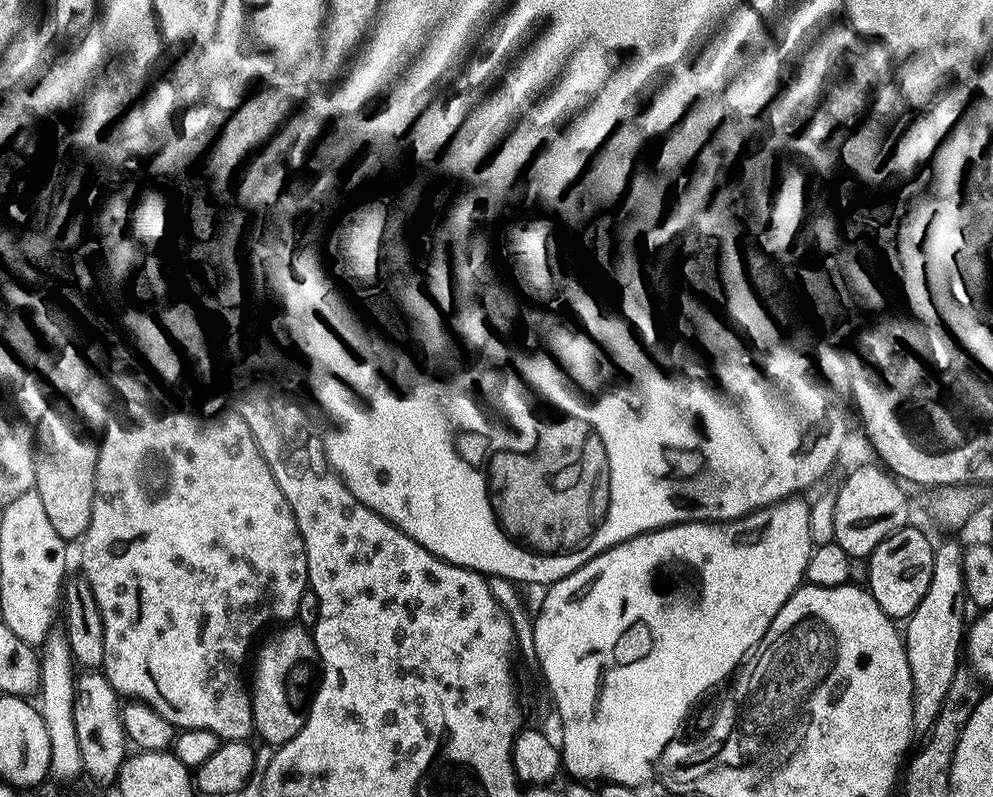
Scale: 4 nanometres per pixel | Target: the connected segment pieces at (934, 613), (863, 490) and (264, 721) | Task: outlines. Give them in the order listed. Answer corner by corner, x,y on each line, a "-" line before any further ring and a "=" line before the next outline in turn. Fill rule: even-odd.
944,544
935,549
934,574
930,578
930,586
926,586
926,594
922,602
907,617
908,629
903,629
904,645
908,651
908,661
912,671
912,713
916,723
915,731
927,733
940,714
940,703
946,698
946,694
952,689
952,680
958,675
959,664
962,664
962,641
966,636
966,619
964,620
964,608
966,609
966,597
964,595
964,575
962,574
962,562
960,561
961,545
=
876,462
864,464
843,479
840,488
837,487
834,492
837,496
834,504
834,543
842,546
853,561
860,562
872,555
878,542
909,523
908,500
899,488
901,485
897,477
=
284,626
273,632
276,633
261,646
260,653
259,648
255,653
256,673
250,676
250,695
255,735
271,746
279,746
290,742
306,722
318,683
320,655
307,627

